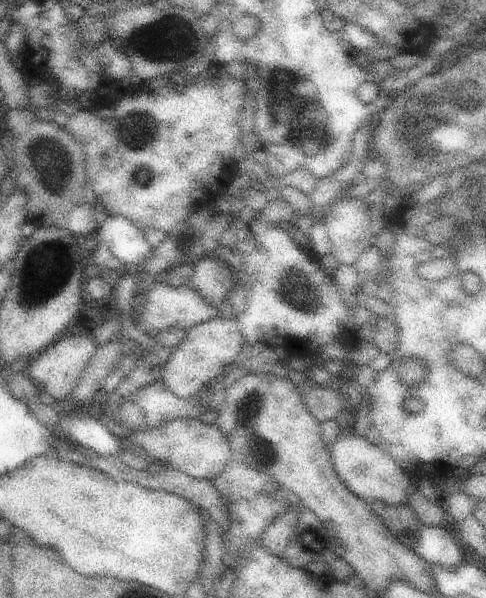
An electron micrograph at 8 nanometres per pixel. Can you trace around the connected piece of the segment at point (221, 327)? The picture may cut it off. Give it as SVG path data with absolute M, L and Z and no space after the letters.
M211 318L207 322L201 322L199 326L193 326L187 330L183 342L171 350L167 362L155 370L157 378L165 384L167 390L171 390L181 400L187 400L191 396L203 394L205 388L209 388L215 382L221 382L223 376L229 374L233 364L237 364L237 356L245 350L245 338L241 334L241 326L237 318Z

